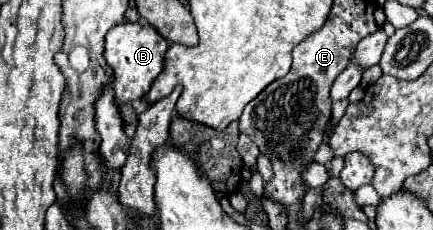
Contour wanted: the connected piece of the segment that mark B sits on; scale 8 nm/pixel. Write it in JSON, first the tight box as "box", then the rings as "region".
{"box":[104,21,168,105],"region":[[[126,21],[126,23],[120,23],[120,25],[112,27],[106,33],[104,59],[114,71],[112,89],[114,89],[116,101],[120,105],[128,103],[128,101],[134,101],[134,99],[142,99],[150,91],[154,79],[164,69],[166,51],[168,51],[168,41],[154,27],[150,27],[148,23]]]}

